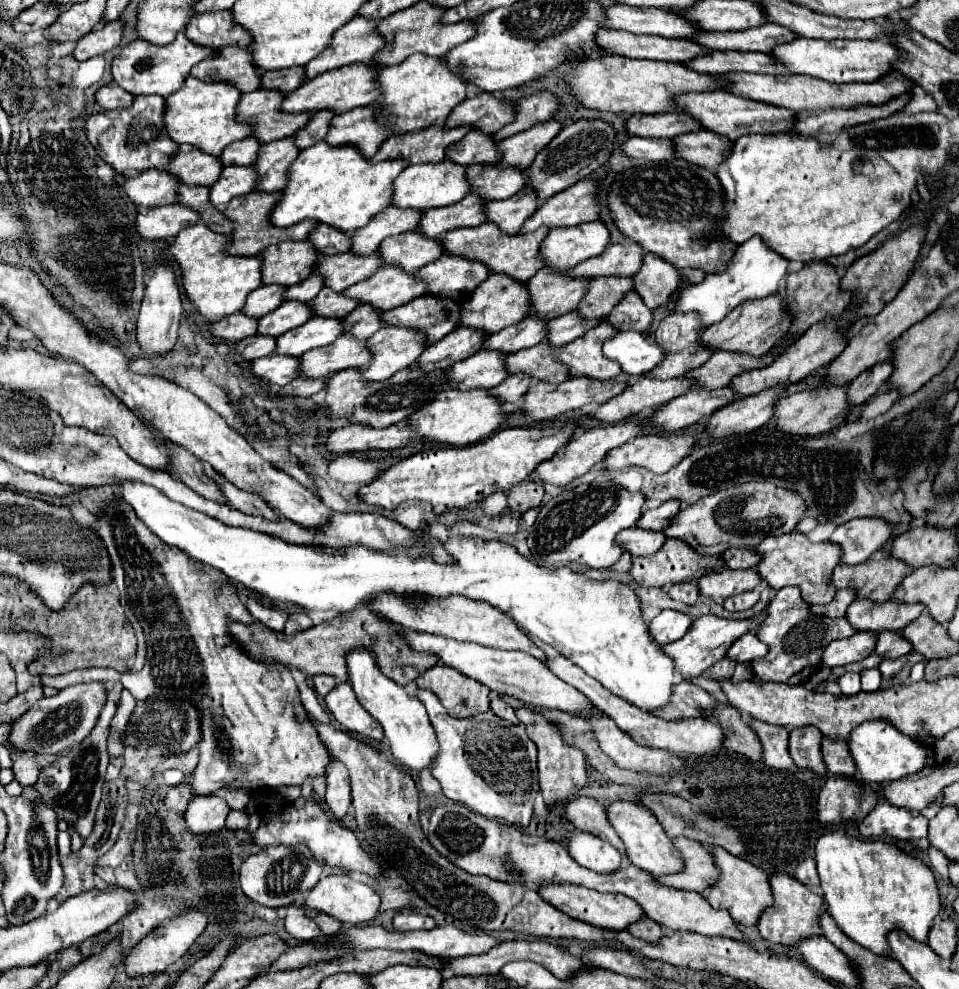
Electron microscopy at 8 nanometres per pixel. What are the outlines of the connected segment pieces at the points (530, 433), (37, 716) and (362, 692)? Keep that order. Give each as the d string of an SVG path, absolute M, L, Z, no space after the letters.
M553 424L535 428L507 428L491 434L487 440L463 448L429 448L411 458L405 458L387 470L379 472L373 482L363 486L357 496L361 502L395 510L401 502L421 500L433 506L433 514L441 516L449 510L475 508L485 496L499 488L499 492L523 482L543 460L551 458L555 450L571 440L575 424Z
M87 682L87 684L75 684L59 690L57 696L41 698L11 724L9 732L9 746L17 752L35 752L37 758L43 756L55 756L61 754L73 746L77 746L95 726L103 704L105 704L105 684L103 682Z
M361 648L351 650L347 654L347 668L349 668L349 684L353 686L357 700L381 724L385 738L389 740L395 762L407 770L417 770L417 772L431 768L431 764L439 756L439 742L425 712L425 706L417 698L407 696L403 686L385 678L385 674L381 674L369 650L361 650Z

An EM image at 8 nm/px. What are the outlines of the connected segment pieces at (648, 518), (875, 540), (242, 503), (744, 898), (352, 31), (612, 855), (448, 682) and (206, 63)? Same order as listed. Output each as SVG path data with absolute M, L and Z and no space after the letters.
M667 500L663 502L659 508L655 510L647 510L643 514L643 518L639 520L639 528L643 530L659 530L661 526L667 526L667 520L671 520L671 516L675 516L675 512L679 512L679 502L673 502L673 500Z
M855 518L847 524L841 524L831 534L829 542L841 548L843 564L861 564L875 550L879 550L891 538L893 526L887 526L881 518Z
M223 476L217 478L223 494L227 496L227 500L231 502L231 506L243 514L249 514L249 516L261 516L265 520L279 520L279 516L265 504L261 502L261 498L257 498L255 494L251 492L245 492L245 490L239 490L237 486L231 486L231 482L227 482Z
M715 846L711 848L713 854L715 854L715 864L721 872L721 878L719 882L709 888L705 892L705 898L707 902L713 906L713 908L723 908L731 914L731 918L737 922L737 924L745 924L745 926L755 926L759 916L763 914L765 908L769 908L773 904L773 892L771 892L771 884L769 884L769 876L759 870L757 866L749 864L747 860L739 858L739 856L733 856L729 854L727 850Z
M353 18L343 26L343 30L335 32L335 38L331 38L331 46L319 54L319 58L313 58L303 70L305 78L311 80L323 72L363 62L367 64L373 54L377 54L383 48L383 38L377 34L377 22L379 20L367 20L367 18Z
M573 832L569 840L569 854L579 866L589 868L597 874L611 874L623 864L619 850L587 832Z
M433 666L417 678L417 688L431 690L453 718L469 718L489 710L487 686L465 678L455 668Z
M223 48L215 58L207 58L191 70L193 78L203 82L225 80L241 92L253 92L259 88L259 70L251 62L251 54L245 48Z

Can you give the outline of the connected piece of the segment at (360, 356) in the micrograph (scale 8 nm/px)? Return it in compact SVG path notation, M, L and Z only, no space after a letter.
M343 334L331 346L303 354L299 358L299 374L305 378L327 378L339 370L367 366L369 360L371 354L365 350L363 342L357 342L349 334Z

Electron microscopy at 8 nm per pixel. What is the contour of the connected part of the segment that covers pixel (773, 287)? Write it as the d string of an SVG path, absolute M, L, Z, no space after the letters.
M755 236L735 250L733 258L729 260L729 264L723 272L707 274L699 284L685 286L679 292L679 298L675 302L675 312L679 312L679 314L695 312L699 316L701 328L705 330L705 326L713 326L713 324L721 322L733 308L737 308L745 300L757 300L757 298L775 294L779 288L779 280L787 274L787 264L789 262L783 256L769 250L763 244L763 240L759 236Z

